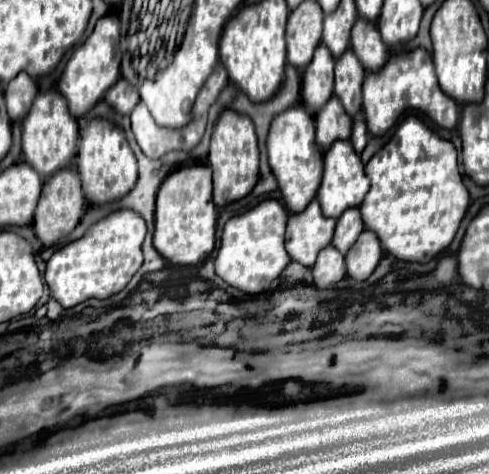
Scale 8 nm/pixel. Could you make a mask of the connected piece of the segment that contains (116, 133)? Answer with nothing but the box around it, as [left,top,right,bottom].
[76,119,138,205]

